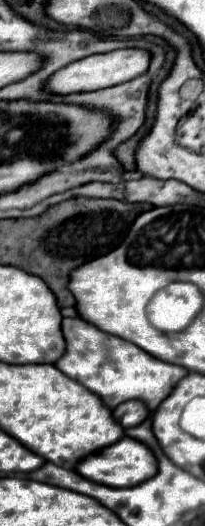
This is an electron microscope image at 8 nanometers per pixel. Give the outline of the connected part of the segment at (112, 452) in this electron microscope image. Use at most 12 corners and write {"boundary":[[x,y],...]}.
{"boundary":[[135,439],[81,459],[75,471],[109,487],[135,487],[157,471]]}

